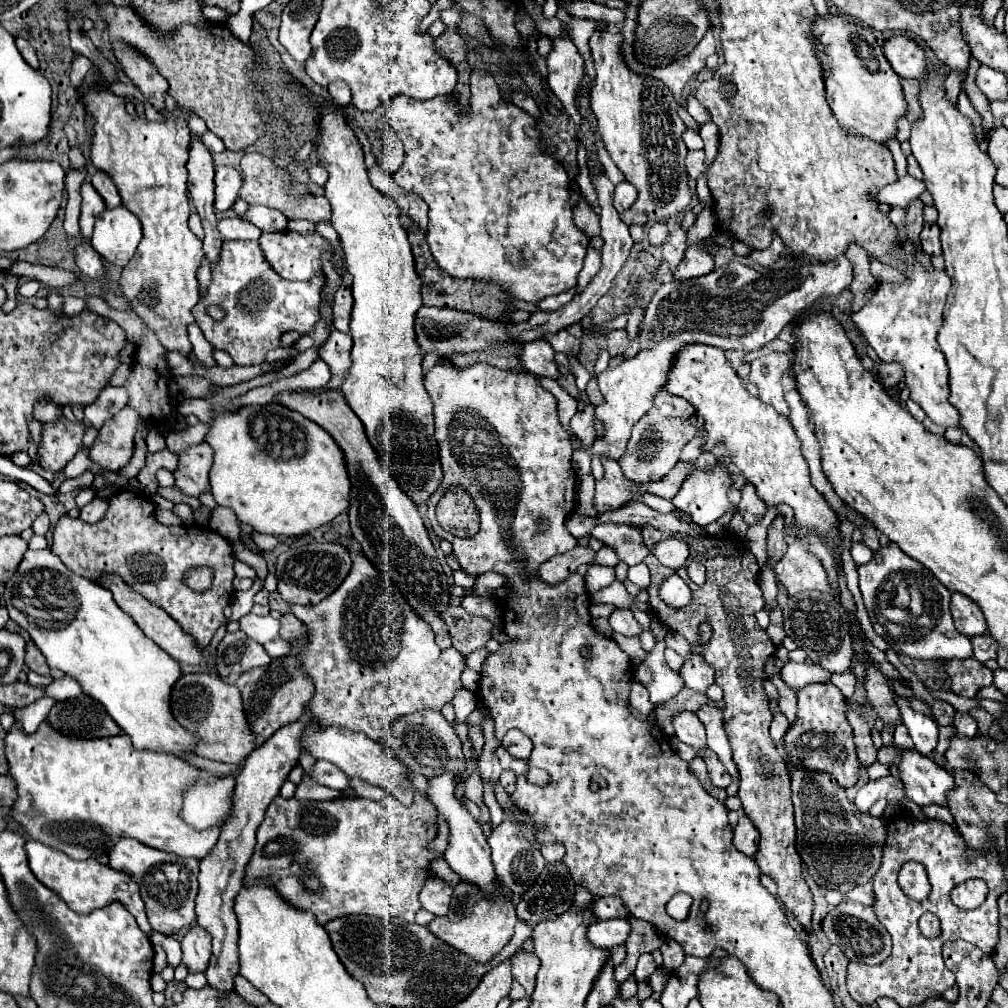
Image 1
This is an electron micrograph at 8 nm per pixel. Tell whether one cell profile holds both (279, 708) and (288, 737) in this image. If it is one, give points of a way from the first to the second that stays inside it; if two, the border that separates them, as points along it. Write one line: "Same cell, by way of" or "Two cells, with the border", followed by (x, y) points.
Two cells, with the border (256, 747), (266, 742), (281, 728), (287, 727), (289, 724), (299, 720), (307, 710)

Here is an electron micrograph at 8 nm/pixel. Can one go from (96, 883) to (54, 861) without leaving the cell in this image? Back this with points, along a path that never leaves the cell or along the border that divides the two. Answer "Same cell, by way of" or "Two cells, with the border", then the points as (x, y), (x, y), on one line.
Same cell, by way of (64, 877)

